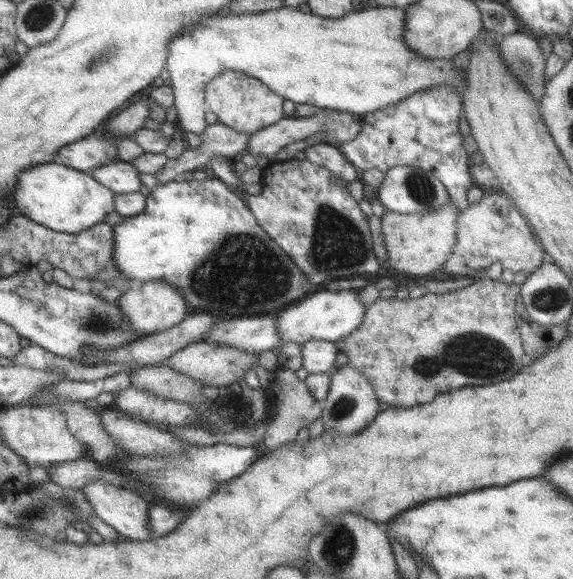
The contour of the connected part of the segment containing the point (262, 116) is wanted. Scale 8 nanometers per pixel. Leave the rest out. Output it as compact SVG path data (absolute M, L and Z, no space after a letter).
M227 70L223 75L216 77L207 88L210 109L219 117L220 121L239 133L255 133L264 127L277 123L283 119L282 95L277 95L267 84L255 76L247 75L242 71Z

